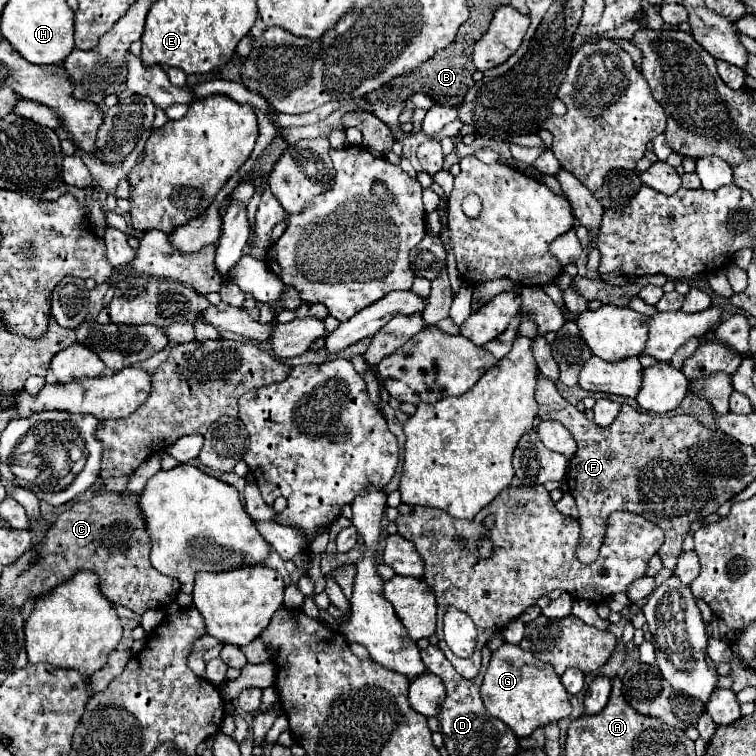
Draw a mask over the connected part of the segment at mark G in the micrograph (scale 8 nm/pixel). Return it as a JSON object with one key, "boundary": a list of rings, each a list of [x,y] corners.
{"boundary":[[[504,643],[492,653],[480,691],[486,711],[504,721],[518,737],[528,737],[536,727],[568,717],[572,711],[568,693],[552,665],[538,661],[532,653],[526,653],[518,645],[510,643]]]}

